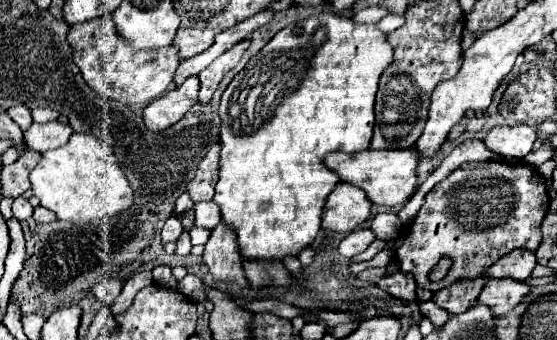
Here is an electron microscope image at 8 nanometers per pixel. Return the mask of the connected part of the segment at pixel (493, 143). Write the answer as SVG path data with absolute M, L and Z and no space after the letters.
M528 124L498 126L488 132L488 136L484 138L484 144L500 156L524 158L528 152L532 152L536 138L538 138L536 128Z

